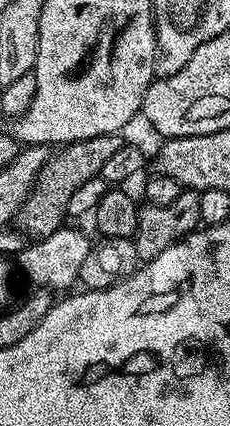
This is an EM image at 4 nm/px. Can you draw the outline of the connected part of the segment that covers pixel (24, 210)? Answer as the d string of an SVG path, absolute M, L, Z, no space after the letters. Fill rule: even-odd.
M116 133L100 135L92 139L74 141L70 145L63 145L57 151L51 152L46 158L46 163L34 184L34 190L24 199L24 203L18 208L16 225L23 234L31 238L39 239L52 235L52 231L63 228L67 220L68 199L80 187L80 183L88 183L88 179L99 176L108 163L108 158L124 144L123 138Z

